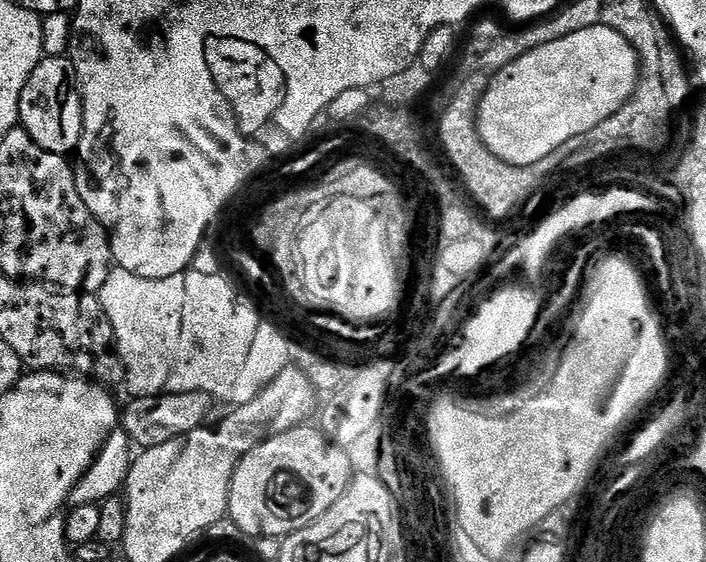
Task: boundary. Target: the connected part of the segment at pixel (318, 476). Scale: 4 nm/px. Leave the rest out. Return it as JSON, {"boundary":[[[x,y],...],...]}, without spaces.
{"boundary":[[[301,426],[272,436],[254,446],[250,454],[240,459],[230,486],[228,516],[248,538],[283,538],[310,526],[318,518],[322,518],[322,514],[326,514],[326,510],[330,510],[330,506],[334,506],[334,502],[338,502],[338,498],[342,498],[342,494],[346,494],[346,490],[352,485],[354,471],[347,451],[329,440],[323,431],[313,428]]]}

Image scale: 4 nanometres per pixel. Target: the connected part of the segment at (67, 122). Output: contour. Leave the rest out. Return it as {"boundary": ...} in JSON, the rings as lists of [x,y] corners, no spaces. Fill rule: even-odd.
{"boundary":[[[45,56],[40,61],[40,65],[34,70],[34,74],[30,74],[30,78],[26,82],[26,90],[22,90],[22,98],[20,99],[20,123],[19,127],[26,130],[26,134],[30,134],[30,138],[34,138],[34,142],[38,142],[38,146],[42,146],[42,150],[50,150],[50,154],[58,154],[59,156],[71,157],[73,153],[79,149],[80,139],[84,133],[84,98],[80,86],[80,80],[76,76],[76,71],[68,56]]]}

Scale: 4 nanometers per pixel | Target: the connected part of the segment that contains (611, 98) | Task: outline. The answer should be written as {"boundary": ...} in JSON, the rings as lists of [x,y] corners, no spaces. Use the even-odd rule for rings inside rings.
{"boundary":[[[595,24],[586,30],[578,30],[578,34],[566,34],[566,38],[558,38],[554,42],[546,42],[526,54],[522,58],[510,60],[507,66],[501,72],[495,73],[491,77],[488,88],[484,91],[484,97],[480,99],[478,111],[476,113],[476,125],[480,128],[480,137],[485,146],[495,154],[499,160],[514,166],[530,166],[534,162],[542,162],[554,150],[561,148],[570,138],[578,138],[578,134],[586,134],[594,130],[599,123],[606,121],[611,115],[626,103],[631,95],[634,94],[636,84],[639,82],[639,76],[642,73],[642,63],[639,54],[635,52],[631,42],[618,34],[615,29],[610,29],[604,24]]]}

